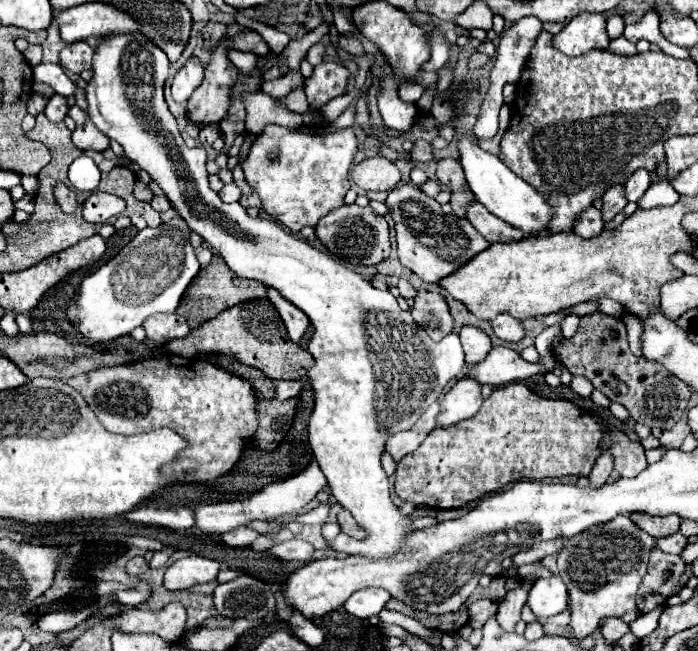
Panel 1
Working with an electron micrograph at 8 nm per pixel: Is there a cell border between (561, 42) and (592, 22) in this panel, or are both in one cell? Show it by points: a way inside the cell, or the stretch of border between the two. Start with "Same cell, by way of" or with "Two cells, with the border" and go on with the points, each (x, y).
Same cell, by way of (575, 33)

